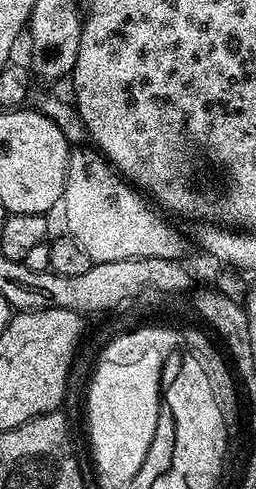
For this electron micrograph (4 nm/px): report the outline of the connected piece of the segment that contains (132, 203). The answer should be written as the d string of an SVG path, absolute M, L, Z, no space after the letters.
M84 146L81 152L73 151L68 157L68 173L64 183L64 220L68 223L67 235L74 237L78 246L90 254L93 262L114 262L115 260L138 260L145 256L162 258L163 260L180 260L184 255L184 240L163 220L163 215L158 216L151 212L142 201L141 197L122 179L115 168L100 155L99 151Z

